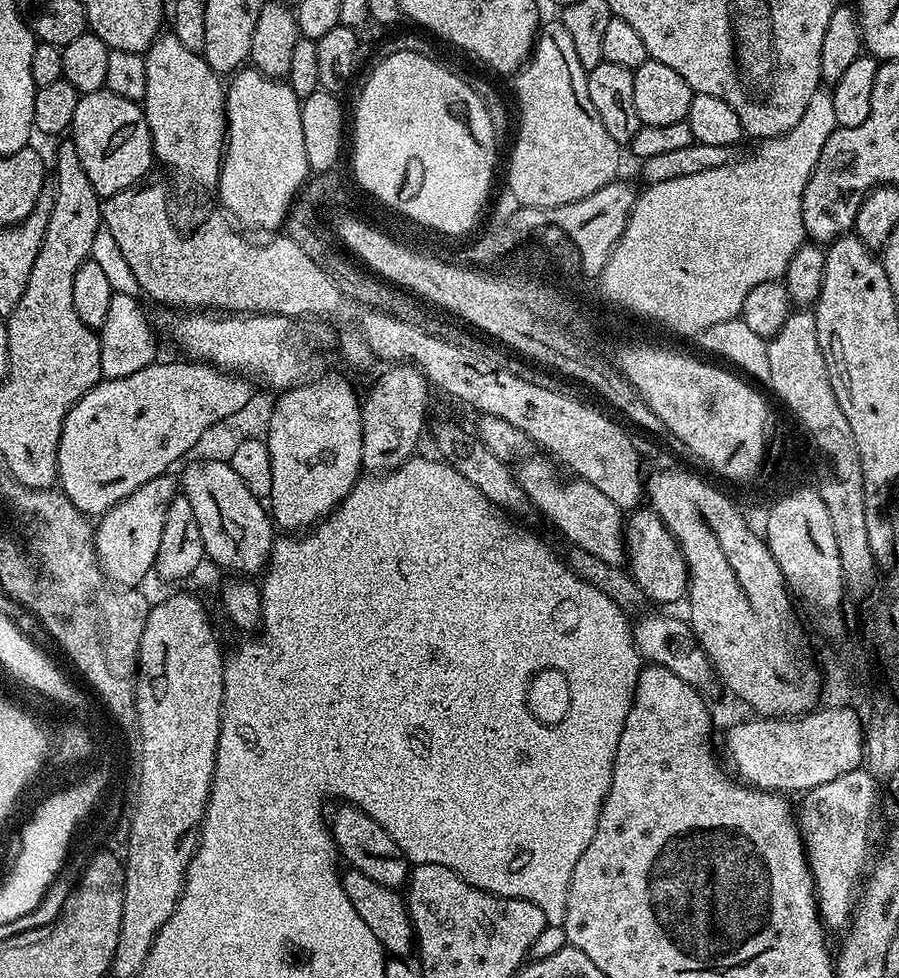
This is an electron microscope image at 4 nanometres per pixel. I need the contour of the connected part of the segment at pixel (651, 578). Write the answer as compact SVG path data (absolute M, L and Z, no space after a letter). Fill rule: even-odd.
M641 506L627 517L624 525L624 547L627 571L649 601L672 604L675 600L685 599L688 590L688 567L684 555L674 534L670 534L662 518L651 506Z

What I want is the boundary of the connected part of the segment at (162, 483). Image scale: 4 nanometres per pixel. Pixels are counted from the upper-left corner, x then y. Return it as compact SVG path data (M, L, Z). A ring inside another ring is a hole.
M165 474L146 482L134 494L118 502L109 512L99 517L94 528L96 558L100 569L111 583L122 588L136 588L156 566L158 544L166 522L168 504L178 495L178 484Z

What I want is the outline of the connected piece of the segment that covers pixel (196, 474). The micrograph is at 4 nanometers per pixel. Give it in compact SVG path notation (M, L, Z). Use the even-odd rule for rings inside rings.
M193 459L193 464L185 463L184 484L182 480L182 494L194 506L194 518L198 518L198 530L202 534L204 555L209 561L213 560L220 568L225 568L228 574L239 574L245 578L255 577L263 573L268 567L268 560L272 556L272 542L274 539L274 521L269 509L262 505L261 497L250 494L246 490L246 482L234 474L229 461L208 461Z

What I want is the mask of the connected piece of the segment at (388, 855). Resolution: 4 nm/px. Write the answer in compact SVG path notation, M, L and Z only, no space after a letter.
M344 802L339 807L340 809L330 816L330 831L339 855L348 859L347 867L351 871L366 874L366 878L374 878L378 886L403 889L408 883L410 861L398 846L398 842L394 842L394 838L390 838L385 828L374 822L370 814L366 814L356 805Z

